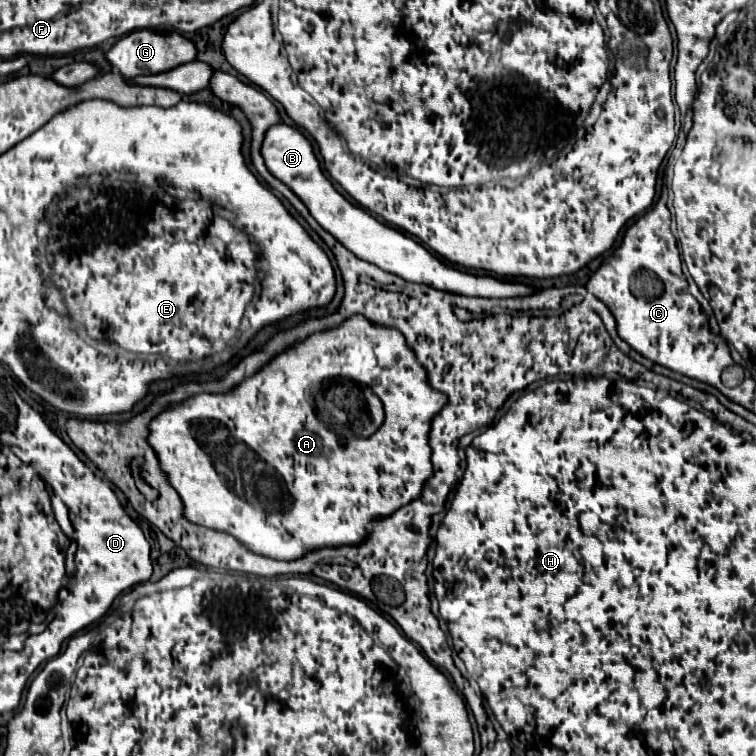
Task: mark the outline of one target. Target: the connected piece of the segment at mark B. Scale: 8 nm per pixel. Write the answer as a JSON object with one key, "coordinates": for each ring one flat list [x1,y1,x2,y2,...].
{"coordinates":[[277,124,265,134,265,142,261,148,261,154,265,158,265,164,269,172,285,182,301,200,307,204,311,216,327,230,331,232,345,248,351,248,355,256,361,260,367,260,369,264,375,264,377,268,383,268,385,272,391,272,395,276,401,276,407,282,413,284,427,284,441,292,461,294,461,296,475,296,475,298,525,298,533,296,537,288,519,284,519,282,507,282,501,278,495,278,491,274,469,274,465,270,447,266,441,262,435,254,431,254,425,246,415,242,413,238,401,234,399,230,375,220,369,212,363,208,351,204,345,200,331,184,329,178,325,178,319,160,313,154,311,142,299,132,297,128,291,128,287,124]]}

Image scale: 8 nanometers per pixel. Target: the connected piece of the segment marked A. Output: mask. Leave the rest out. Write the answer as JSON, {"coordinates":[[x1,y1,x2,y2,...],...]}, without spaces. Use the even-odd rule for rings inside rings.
{"coordinates":[[353,316,347,322,343,322,339,328,327,330,327,332,321,332,321,334,313,334,305,342,301,342,301,344,293,346,291,350,287,350,285,354,273,358,255,376,243,380,231,394,199,394,199,396,193,396,193,398,189,398,181,404,175,404,173,408,165,410,149,426,149,430,151,430,149,444,157,452,161,468,169,474,171,486,179,492,179,496,185,504,187,520,191,520,193,524,199,524,199,526,209,526,209,528,215,528,215,530,229,532,231,536,235,536,239,542,243,542,245,546,249,546,257,554,271,556,271,558,281,558,281,560,295,560,295,558,301,558,305,552,309,552,313,548,359,544,367,536,367,524,369,524,371,518,389,516,397,508,415,500,421,494,421,488,423,488,425,480,433,472,431,470,431,460,429,460,431,448,427,444,429,424,431,424,431,418,439,412,439,408,445,406,445,402,447,402,445,396,441,396,439,392,429,388,425,370,417,362,411,348,405,346,405,338,403,338,401,332,397,332,393,328,375,326,363,316],[359,384,369,386,385,406,383,424,373,434,369,434,365,438,359,436,357,406,349,406,349,398,347,398,347,394,357,394,359,392]]}

